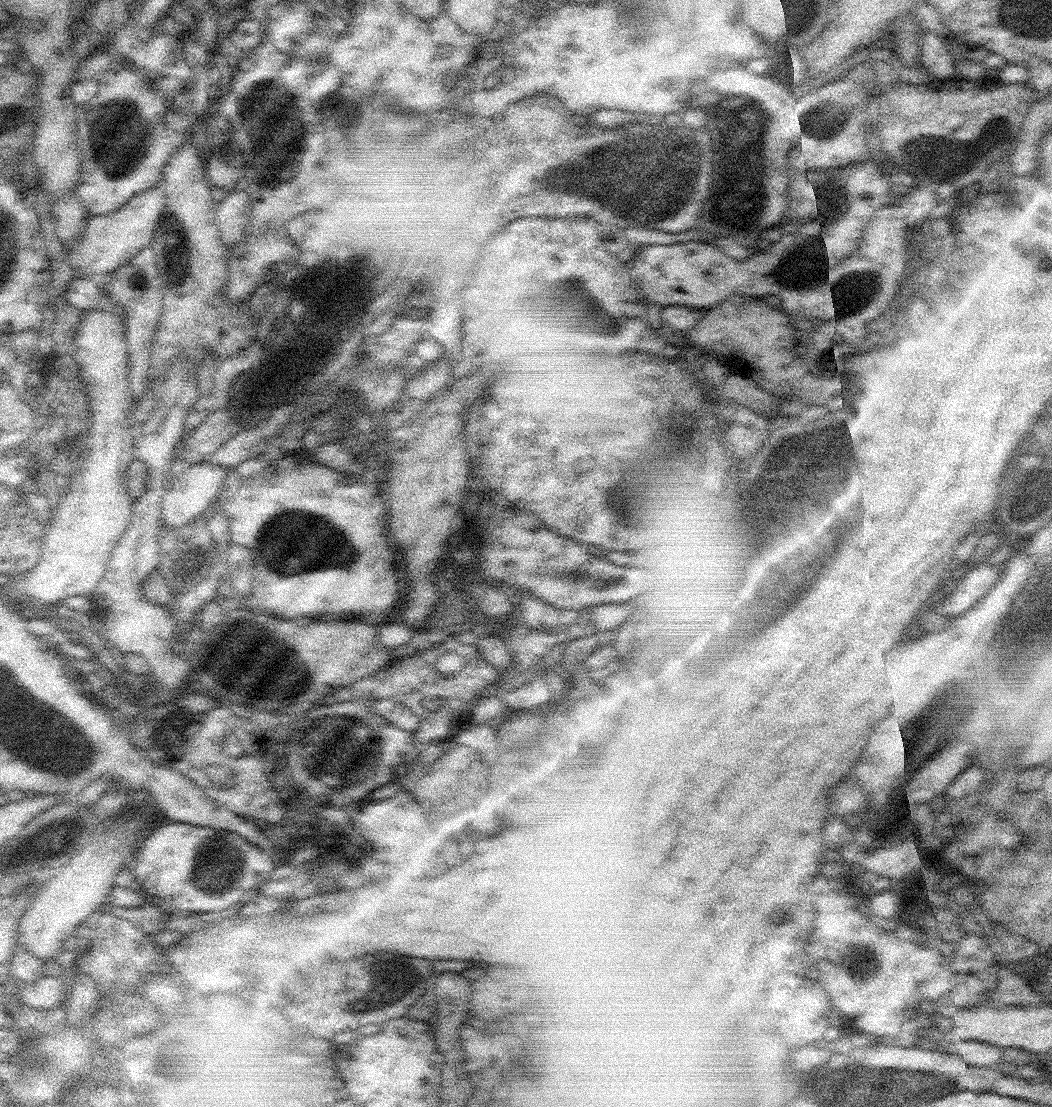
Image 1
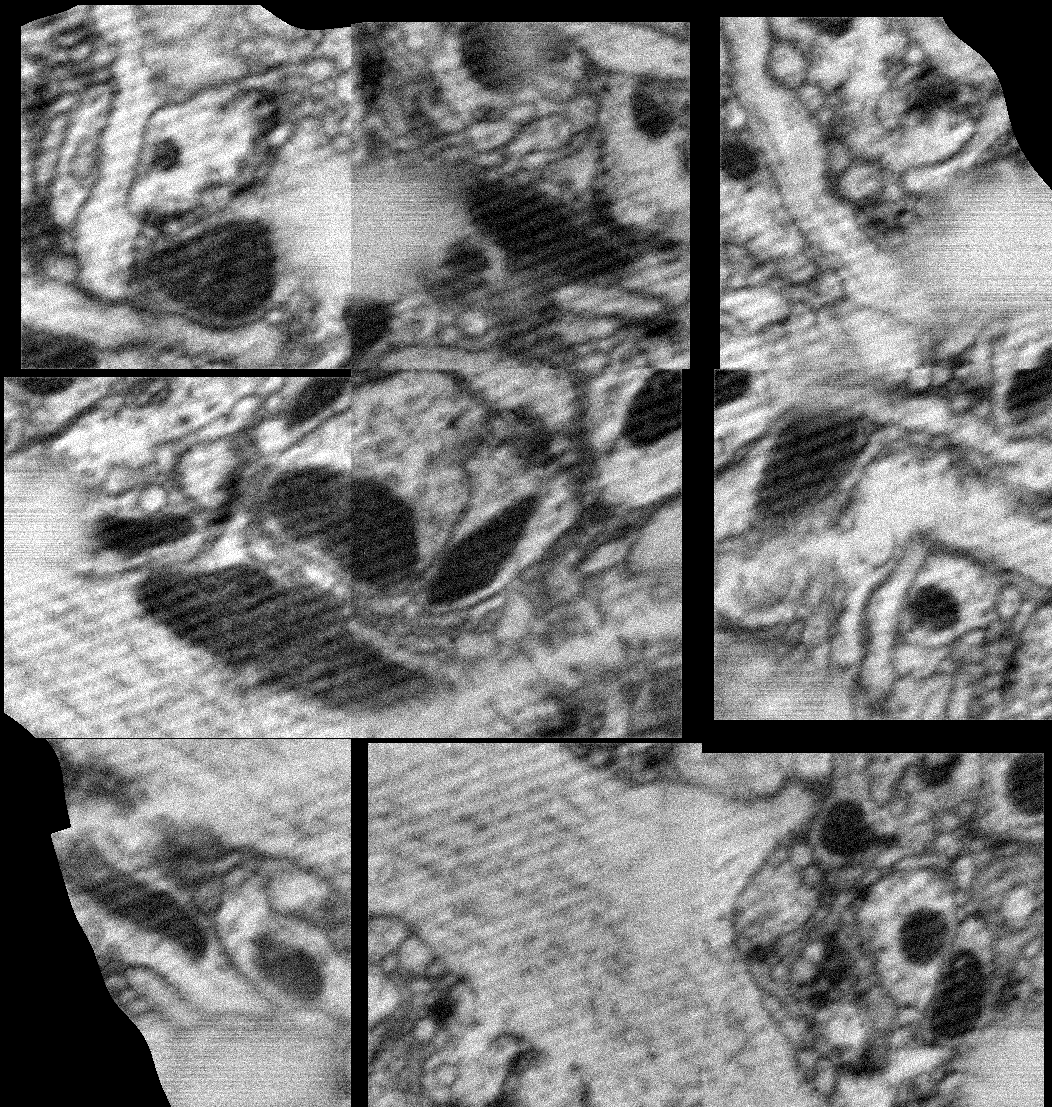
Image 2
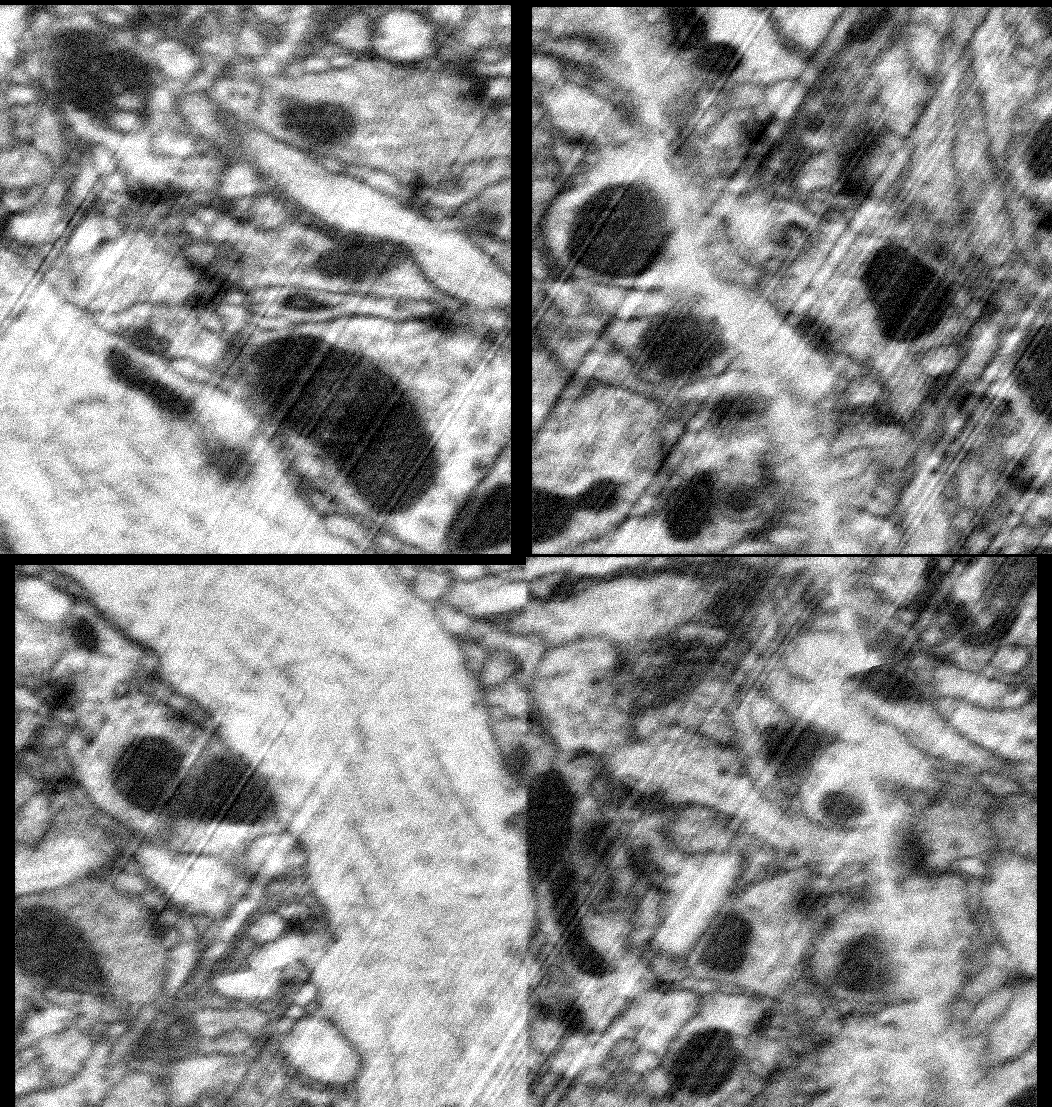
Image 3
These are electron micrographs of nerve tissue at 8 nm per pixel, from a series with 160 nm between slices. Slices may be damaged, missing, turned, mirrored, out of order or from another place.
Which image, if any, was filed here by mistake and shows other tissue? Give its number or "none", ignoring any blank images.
none

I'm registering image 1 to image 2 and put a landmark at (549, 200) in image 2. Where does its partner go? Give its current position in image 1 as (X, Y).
(304, 287)

